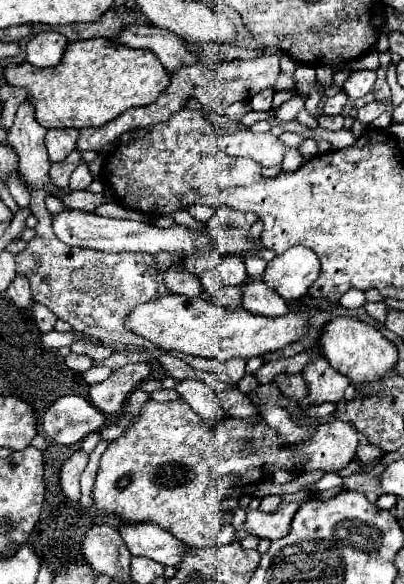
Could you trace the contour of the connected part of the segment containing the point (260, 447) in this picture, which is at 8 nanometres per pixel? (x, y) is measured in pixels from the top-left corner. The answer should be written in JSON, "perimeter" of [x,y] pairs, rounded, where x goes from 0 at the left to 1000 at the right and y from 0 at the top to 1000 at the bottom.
{"perimeter":[[[453,682],[423,688],[364,685],[349,705],[329,716],[324,729],[290,753],[280,753],[250,781],[230,839],[235,866],[255,877],[285,877],[295,890],[309,894],[369,890],[399,897],[448,928],[512,938],[537,932],[537,914],[552,897],[552,873],[542,860],[547,849],[557,849],[572,836],[616,832],[616,798],[641,798],[656,815],[676,812],[681,805],[800,805],[839,812],[874,788],[889,757],[884,736],[869,726],[795,726],[760,753],[705,764],[691,757],[691,747],[671,729],[636,726],[631,719],[636,716],[557,712],[542,729],[522,729],[498,719]]]}

